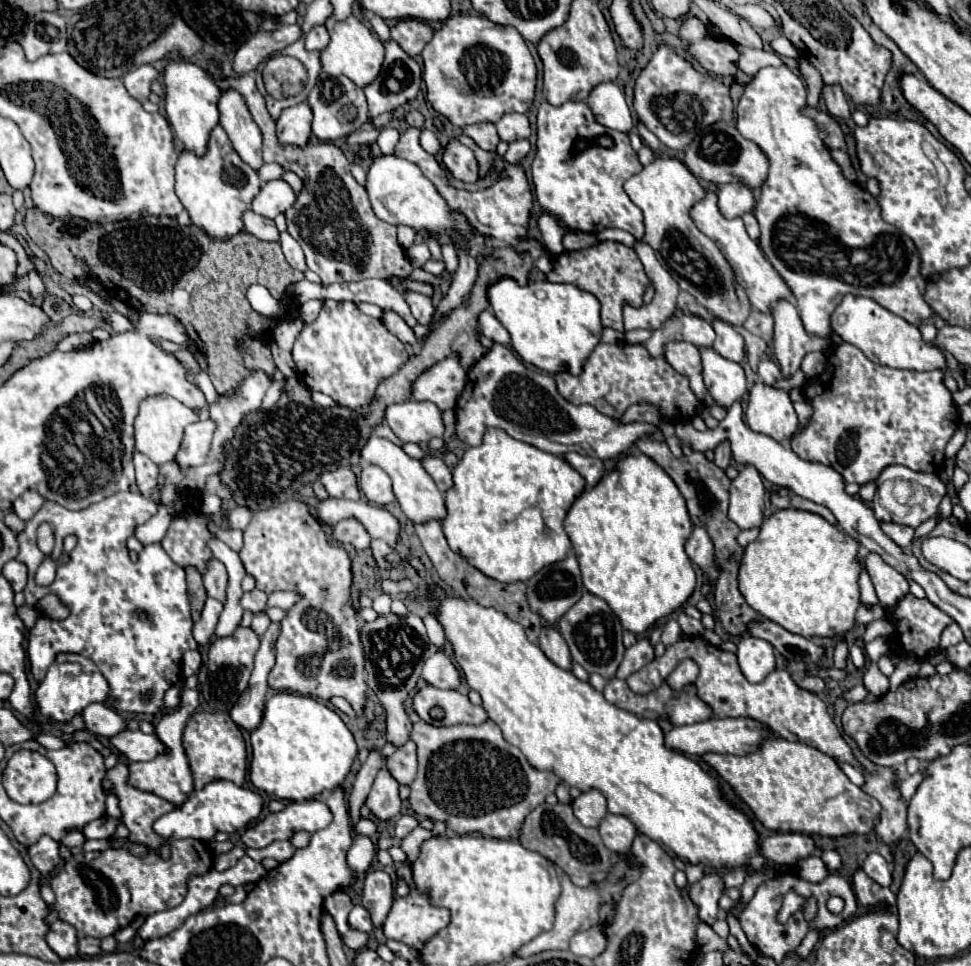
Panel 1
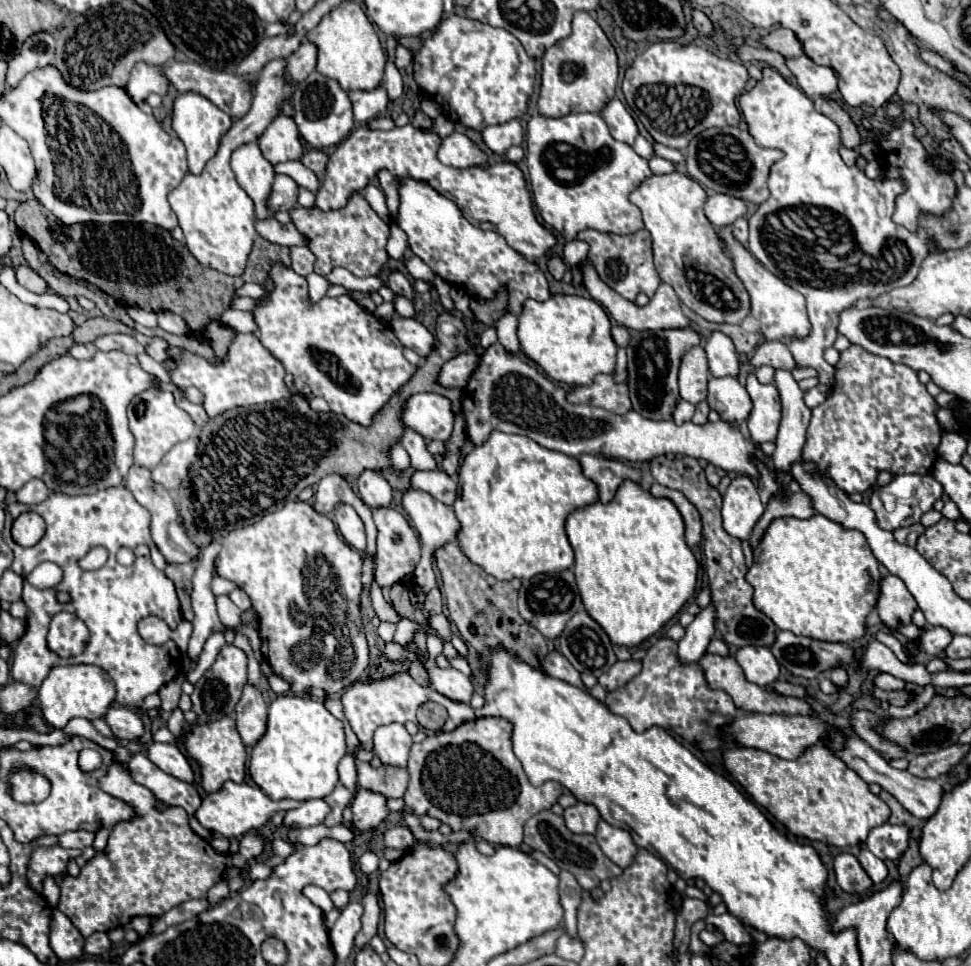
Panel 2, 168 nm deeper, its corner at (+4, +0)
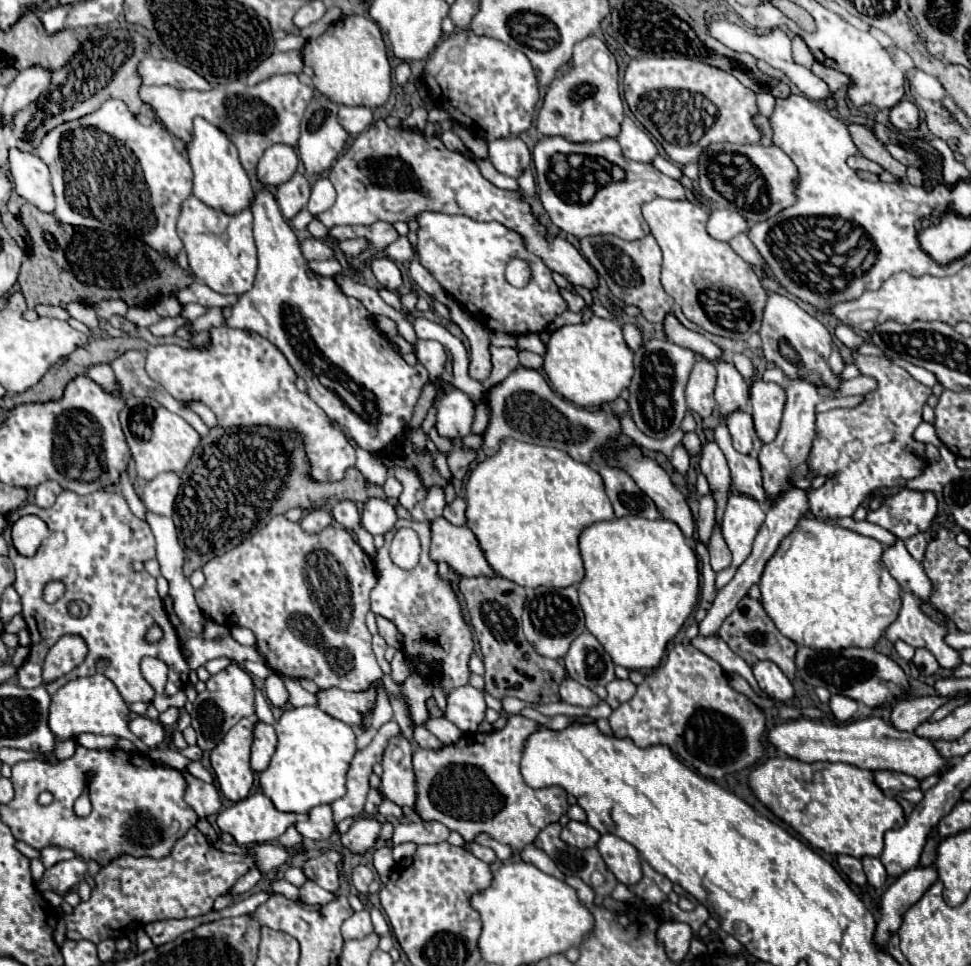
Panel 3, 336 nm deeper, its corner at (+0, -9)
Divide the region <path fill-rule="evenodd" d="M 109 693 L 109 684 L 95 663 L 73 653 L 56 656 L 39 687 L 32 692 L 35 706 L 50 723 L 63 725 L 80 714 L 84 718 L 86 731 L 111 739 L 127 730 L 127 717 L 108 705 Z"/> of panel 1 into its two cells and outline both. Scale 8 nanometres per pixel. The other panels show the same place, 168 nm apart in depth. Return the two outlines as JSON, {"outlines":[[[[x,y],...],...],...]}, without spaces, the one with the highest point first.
{"outlines":[[[[61,653],[47,669],[45,678],[33,691],[35,706],[40,714],[50,723],[66,724],[75,715],[82,715],[83,710],[94,703],[106,703],[109,699],[110,688],[105,676],[89,658],[79,654]]],[[[107,702],[90,704],[83,710],[82,716],[86,724],[86,731],[96,736],[111,739],[127,730],[125,714],[115,710]]]]}

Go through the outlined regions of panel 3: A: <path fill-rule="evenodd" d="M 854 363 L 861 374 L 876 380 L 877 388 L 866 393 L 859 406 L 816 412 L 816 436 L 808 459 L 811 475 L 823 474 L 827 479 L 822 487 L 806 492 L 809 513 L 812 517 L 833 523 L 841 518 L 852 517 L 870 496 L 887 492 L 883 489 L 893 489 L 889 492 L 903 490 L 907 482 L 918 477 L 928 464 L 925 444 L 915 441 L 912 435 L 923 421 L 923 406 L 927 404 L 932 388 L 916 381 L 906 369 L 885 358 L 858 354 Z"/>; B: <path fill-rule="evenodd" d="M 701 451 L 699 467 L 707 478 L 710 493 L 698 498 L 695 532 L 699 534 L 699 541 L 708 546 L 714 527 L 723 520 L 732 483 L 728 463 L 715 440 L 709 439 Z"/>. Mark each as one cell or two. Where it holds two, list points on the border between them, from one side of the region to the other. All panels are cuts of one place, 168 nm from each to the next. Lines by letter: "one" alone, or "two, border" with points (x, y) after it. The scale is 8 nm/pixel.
A: one
B: two, border (710, 492), (715, 504), (714, 519), (717, 524)

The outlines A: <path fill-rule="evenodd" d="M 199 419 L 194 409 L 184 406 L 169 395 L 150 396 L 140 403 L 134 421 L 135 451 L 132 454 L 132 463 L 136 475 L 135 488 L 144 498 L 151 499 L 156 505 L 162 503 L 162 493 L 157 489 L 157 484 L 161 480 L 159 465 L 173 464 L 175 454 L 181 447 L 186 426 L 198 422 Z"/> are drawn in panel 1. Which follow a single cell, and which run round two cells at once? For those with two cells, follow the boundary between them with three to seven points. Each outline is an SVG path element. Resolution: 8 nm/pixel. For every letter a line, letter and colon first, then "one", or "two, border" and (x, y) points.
A: two, border (135, 450), (143, 453), (158, 465)

